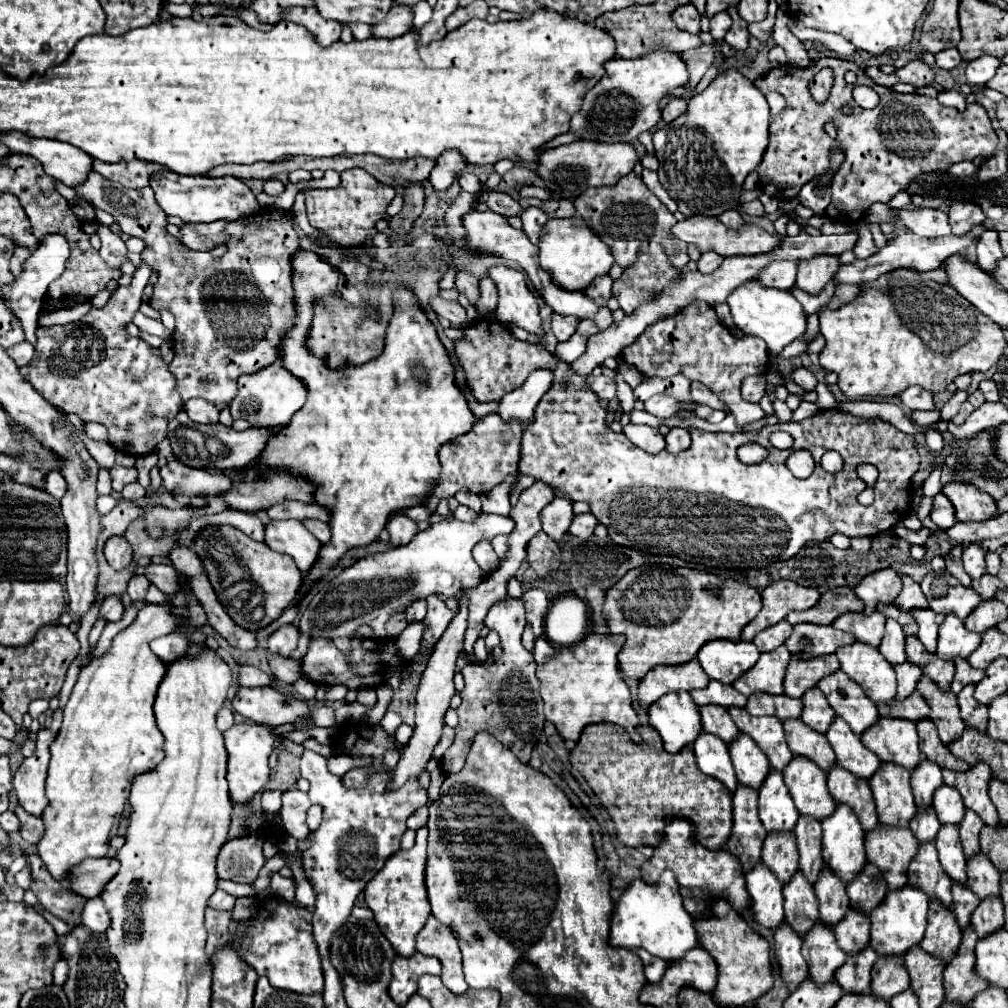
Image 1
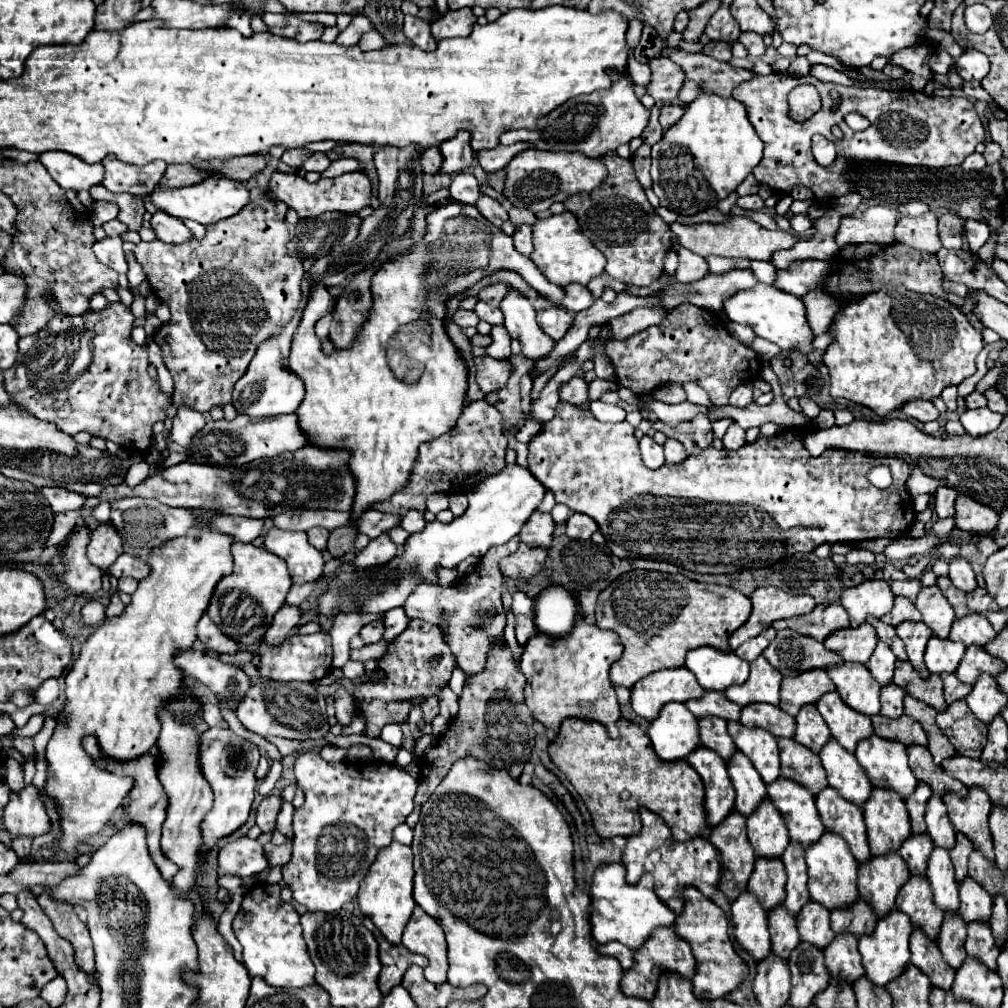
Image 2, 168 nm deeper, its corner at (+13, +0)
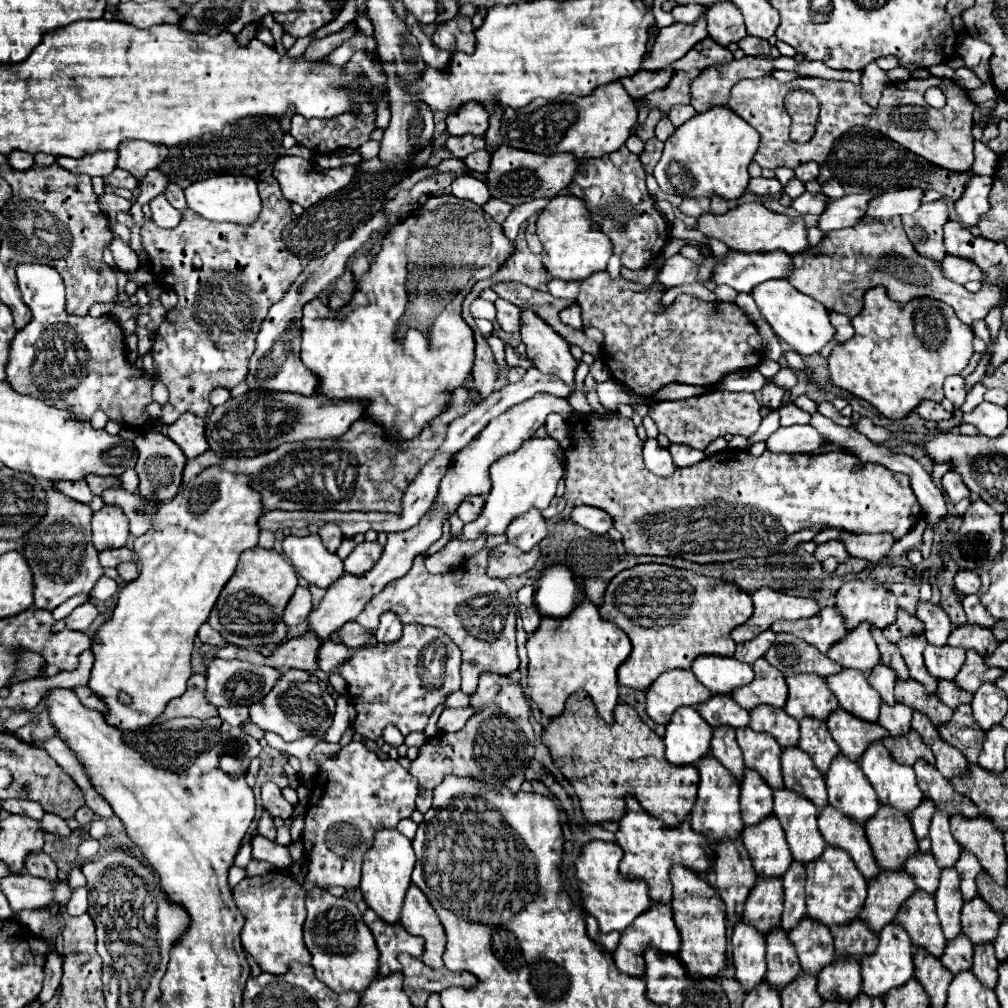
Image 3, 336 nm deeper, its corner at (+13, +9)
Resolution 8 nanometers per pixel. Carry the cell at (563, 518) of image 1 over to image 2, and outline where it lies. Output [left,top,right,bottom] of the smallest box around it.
[520,511,554,547]

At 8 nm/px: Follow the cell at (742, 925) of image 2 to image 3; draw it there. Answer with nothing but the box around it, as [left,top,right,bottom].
[732,922,766,994]

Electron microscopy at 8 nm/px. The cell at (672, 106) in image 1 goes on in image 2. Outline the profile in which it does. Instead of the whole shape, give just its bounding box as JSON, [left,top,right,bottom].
[660,105,684,129]

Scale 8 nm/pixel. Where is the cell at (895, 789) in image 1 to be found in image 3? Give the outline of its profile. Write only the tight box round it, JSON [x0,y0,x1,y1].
[864,806,918,872]

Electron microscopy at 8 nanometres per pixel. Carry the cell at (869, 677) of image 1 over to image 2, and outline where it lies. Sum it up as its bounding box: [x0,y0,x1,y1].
[826,661,880,717]

